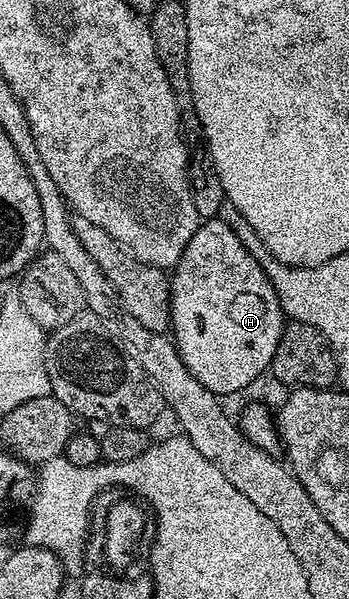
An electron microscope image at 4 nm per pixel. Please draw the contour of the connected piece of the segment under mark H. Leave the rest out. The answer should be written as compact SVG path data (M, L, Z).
M218 218L200 221L193 240L185 248L181 260L170 275L171 283L171 328L170 337L179 350L181 360L209 392L216 396L235 394L246 386L251 386L262 374L271 368L271 361L277 352L281 332L285 325L285 315L277 300L277 292L269 282L269 276L245 252L245 244L237 240L237 232Z

